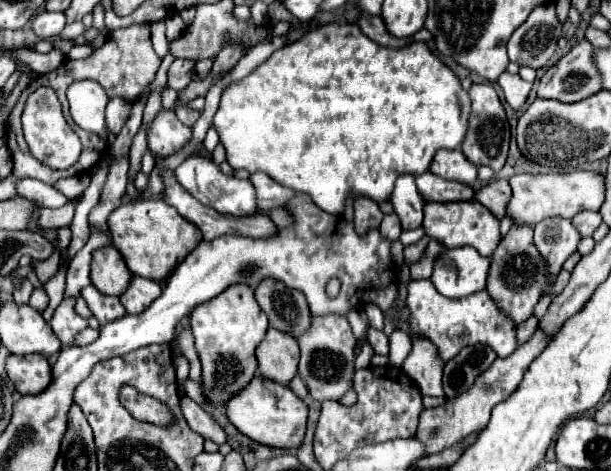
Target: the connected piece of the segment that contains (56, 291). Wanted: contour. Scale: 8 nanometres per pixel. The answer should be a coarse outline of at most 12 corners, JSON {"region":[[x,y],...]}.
{"region":[[60,261],[58,275],[44,285],[50,303],[42,314],[51,320],[56,307],[62,303],[64,291],[64,261]]}

